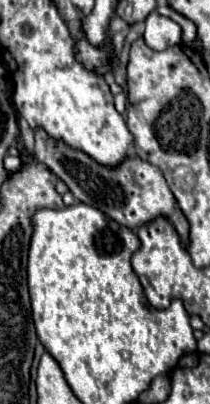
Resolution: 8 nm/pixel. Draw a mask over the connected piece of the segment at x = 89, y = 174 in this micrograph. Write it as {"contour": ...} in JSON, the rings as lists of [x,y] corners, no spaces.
{"contour":[[[34,129],[34,139],[36,139],[34,157],[42,165],[46,165],[54,175],[58,175],[68,185],[68,189],[72,191],[72,195],[76,199],[100,209],[116,223],[130,227],[130,229],[138,229],[140,225],[150,223],[156,217],[166,217],[178,231],[182,245],[188,247],[188,237],[190,237],[188,221],[186,221],[184,213],[176,207],[176,197],[170,191],[170,187],[158,167],[154,167],[138,157],[128,157],[122,165],[118,165],[114,169],[102,167],[96,161],[92,161],[86,153],[76,151],[76,149],[68,147],[66,143],[50,139],[42,129]]]}

